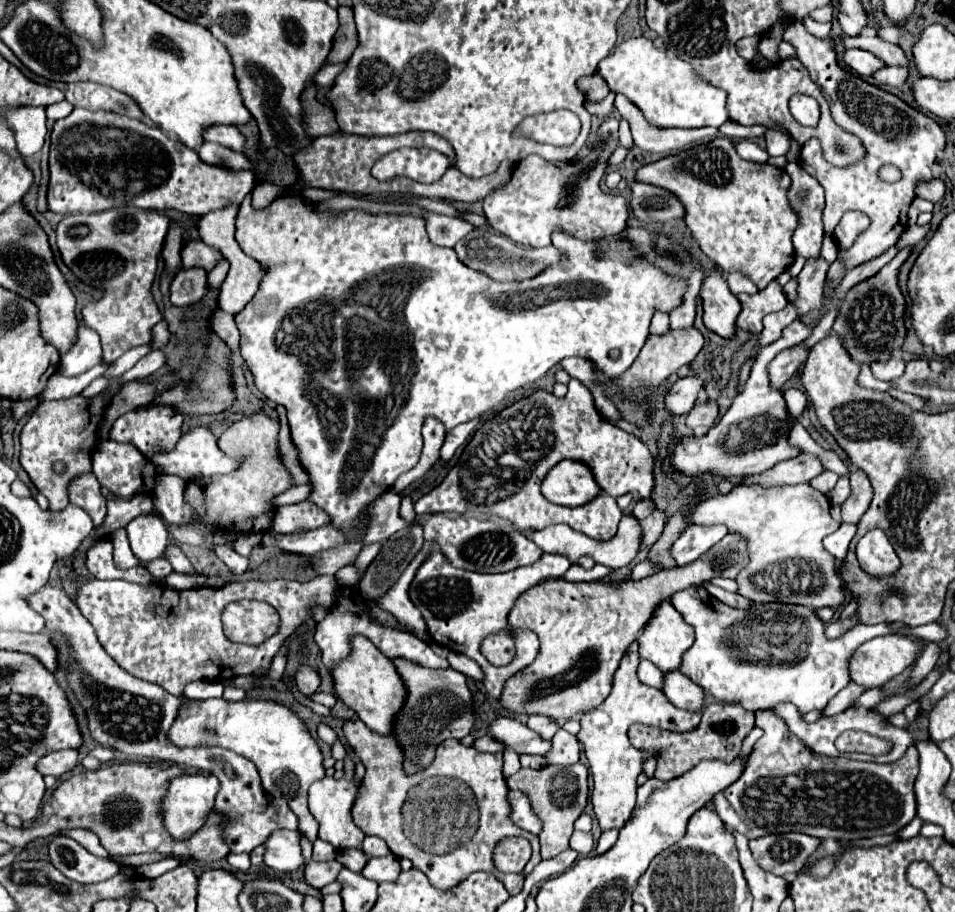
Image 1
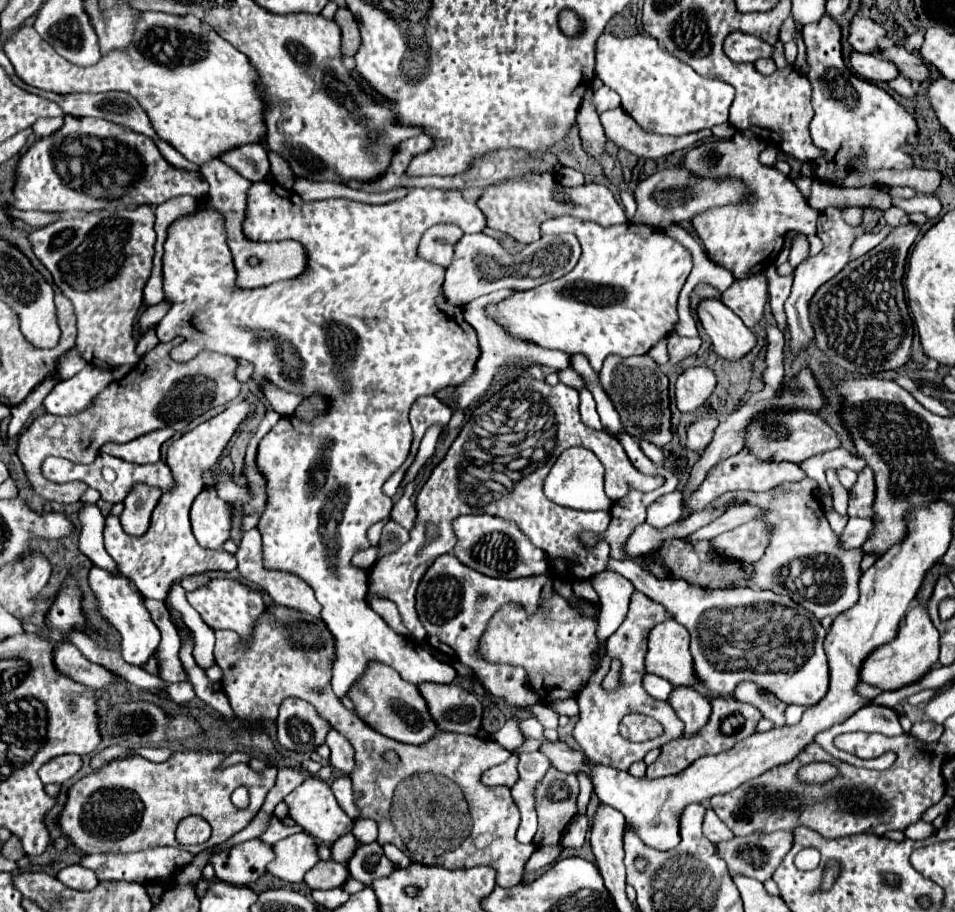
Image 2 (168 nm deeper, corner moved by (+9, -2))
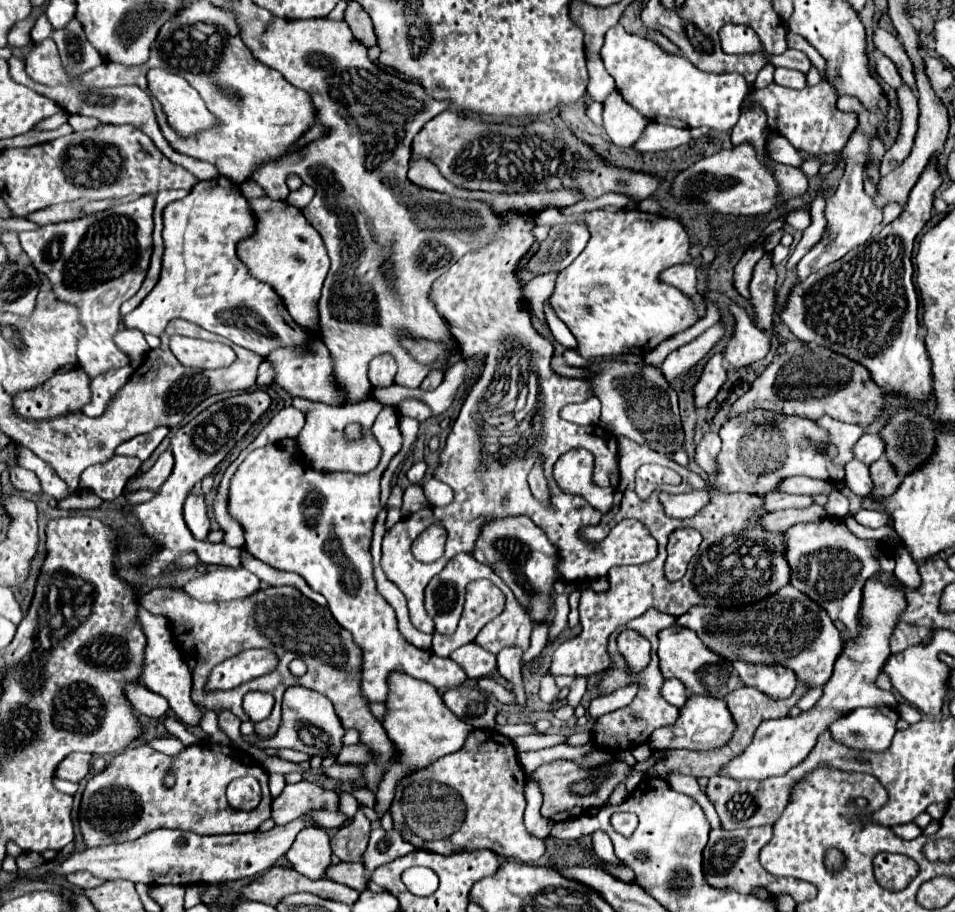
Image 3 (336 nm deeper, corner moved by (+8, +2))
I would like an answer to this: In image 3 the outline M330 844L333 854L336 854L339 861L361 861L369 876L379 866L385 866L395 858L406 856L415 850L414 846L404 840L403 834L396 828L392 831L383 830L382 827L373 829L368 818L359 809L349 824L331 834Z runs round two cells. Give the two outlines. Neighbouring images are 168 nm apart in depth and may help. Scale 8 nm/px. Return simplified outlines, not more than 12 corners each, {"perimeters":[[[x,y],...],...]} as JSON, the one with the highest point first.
{"perimeters":[[[359,809],[331,834],[339,861],[362,860],[371,823]],[[372,828],[361,862],[370,876],[412,853],[396,828]]]}

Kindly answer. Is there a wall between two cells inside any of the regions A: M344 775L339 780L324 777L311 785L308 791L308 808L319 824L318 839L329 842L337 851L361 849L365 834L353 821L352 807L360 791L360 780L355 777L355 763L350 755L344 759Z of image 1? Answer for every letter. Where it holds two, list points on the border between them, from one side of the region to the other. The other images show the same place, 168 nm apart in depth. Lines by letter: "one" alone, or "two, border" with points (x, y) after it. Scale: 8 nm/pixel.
A: one

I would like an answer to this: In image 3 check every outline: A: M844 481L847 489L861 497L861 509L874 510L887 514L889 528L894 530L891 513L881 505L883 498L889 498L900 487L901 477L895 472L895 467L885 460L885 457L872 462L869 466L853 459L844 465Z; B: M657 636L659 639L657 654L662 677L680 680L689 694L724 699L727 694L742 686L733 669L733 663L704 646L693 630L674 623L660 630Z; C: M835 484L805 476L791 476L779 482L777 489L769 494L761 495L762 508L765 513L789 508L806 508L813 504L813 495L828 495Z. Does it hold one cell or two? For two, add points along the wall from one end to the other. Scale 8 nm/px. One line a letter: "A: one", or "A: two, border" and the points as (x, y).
A: two, border (869, 467), (868, 473), (873, 488), (869, 493), (861, 497)
B: one
C: two, border (775, 490), (793, 494), (811, 496)

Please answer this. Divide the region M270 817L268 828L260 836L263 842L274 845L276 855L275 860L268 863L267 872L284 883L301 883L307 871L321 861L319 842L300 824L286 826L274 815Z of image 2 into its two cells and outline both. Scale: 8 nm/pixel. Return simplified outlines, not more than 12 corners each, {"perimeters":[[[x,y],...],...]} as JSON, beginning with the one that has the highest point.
{"perimeters":[[[274,815],[260,836],[275,845],[279,840],[304,831],[300,824],[286,826]],[[305,831],[279,840],[267,872],[284,883],[303,882],[321,861]]]}

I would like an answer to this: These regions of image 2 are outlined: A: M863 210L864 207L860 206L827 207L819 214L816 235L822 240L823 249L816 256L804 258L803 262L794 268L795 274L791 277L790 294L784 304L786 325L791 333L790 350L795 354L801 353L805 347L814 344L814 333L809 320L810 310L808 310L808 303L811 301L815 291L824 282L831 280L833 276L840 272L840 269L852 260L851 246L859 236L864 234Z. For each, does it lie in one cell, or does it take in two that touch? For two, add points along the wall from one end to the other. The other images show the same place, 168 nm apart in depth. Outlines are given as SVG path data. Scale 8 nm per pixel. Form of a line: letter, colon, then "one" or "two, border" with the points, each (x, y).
A: two, border (840, 207), (841, 215), (847, 222), (852, 225), (862, 225)

